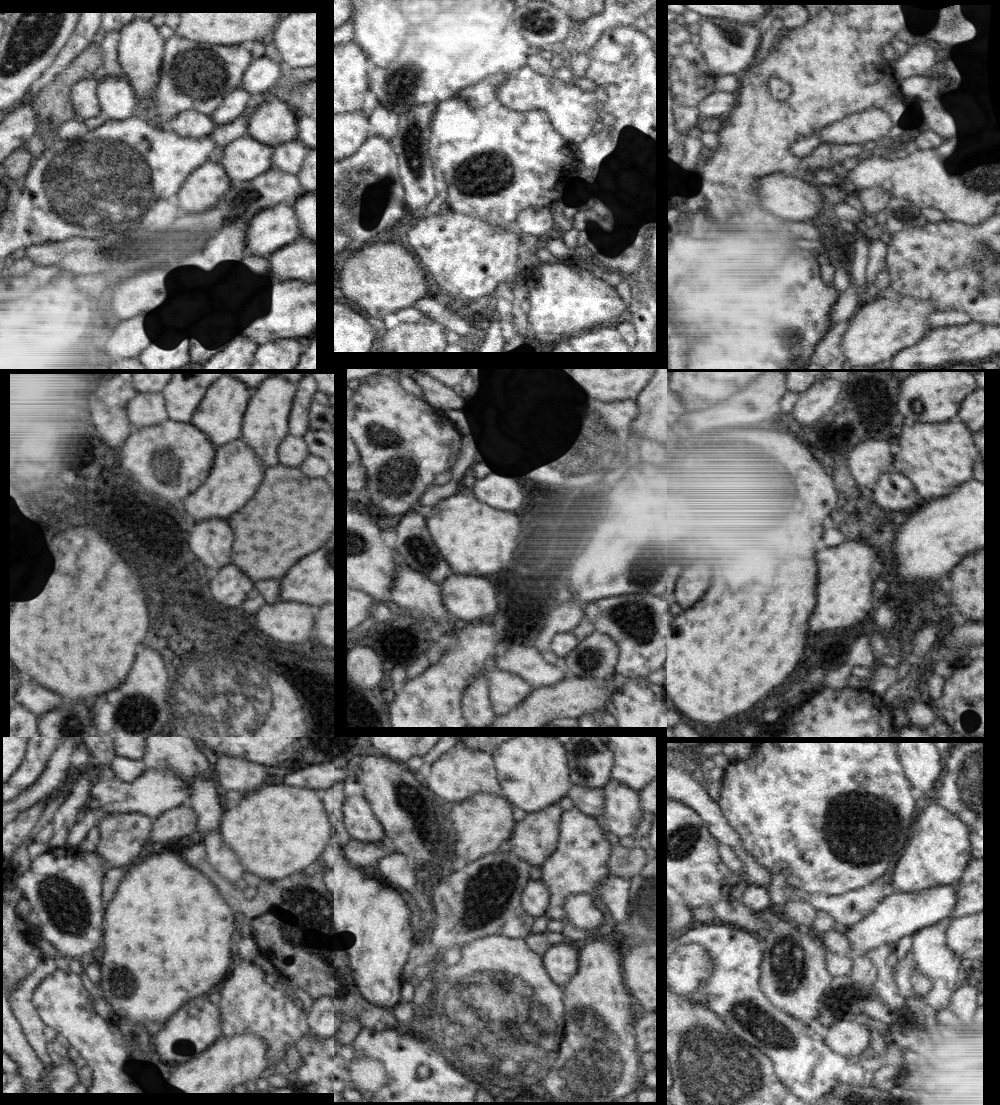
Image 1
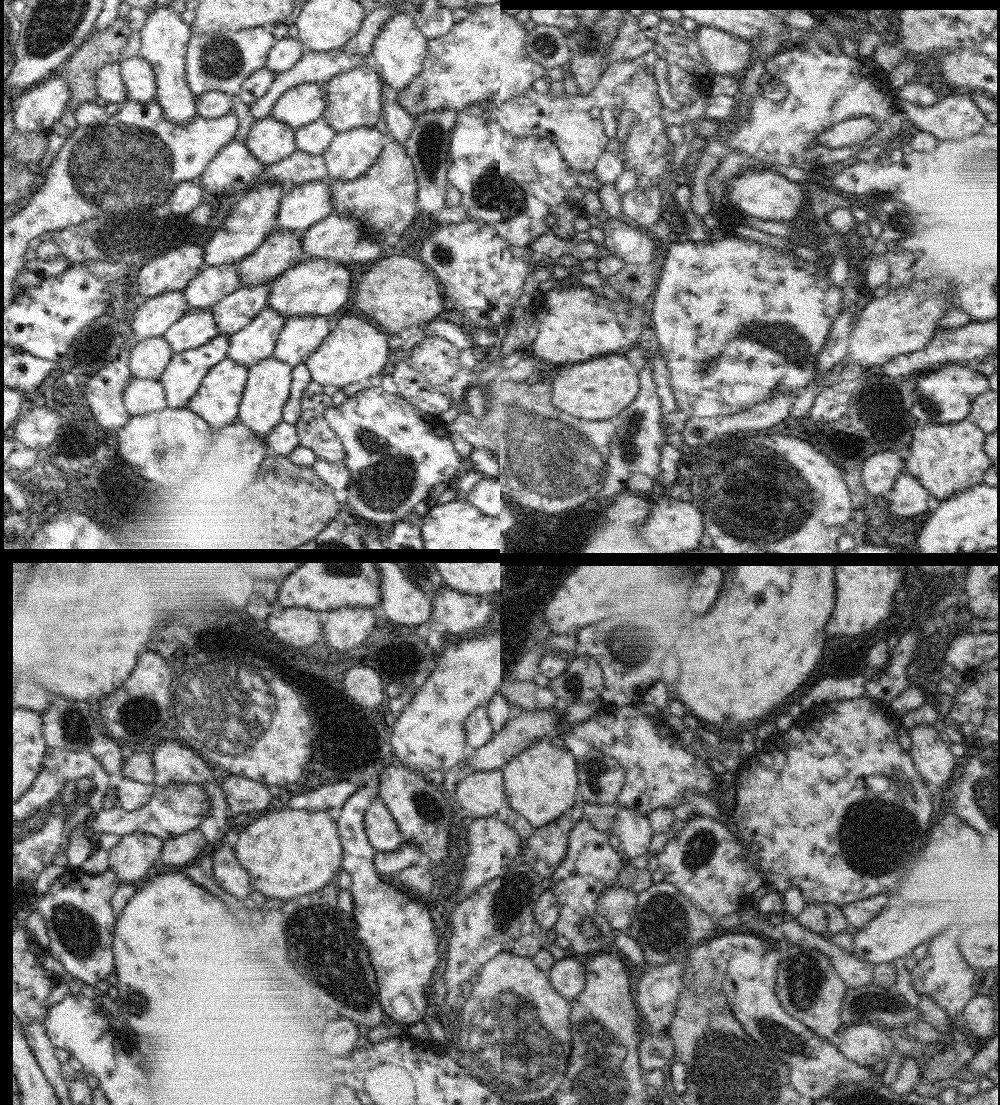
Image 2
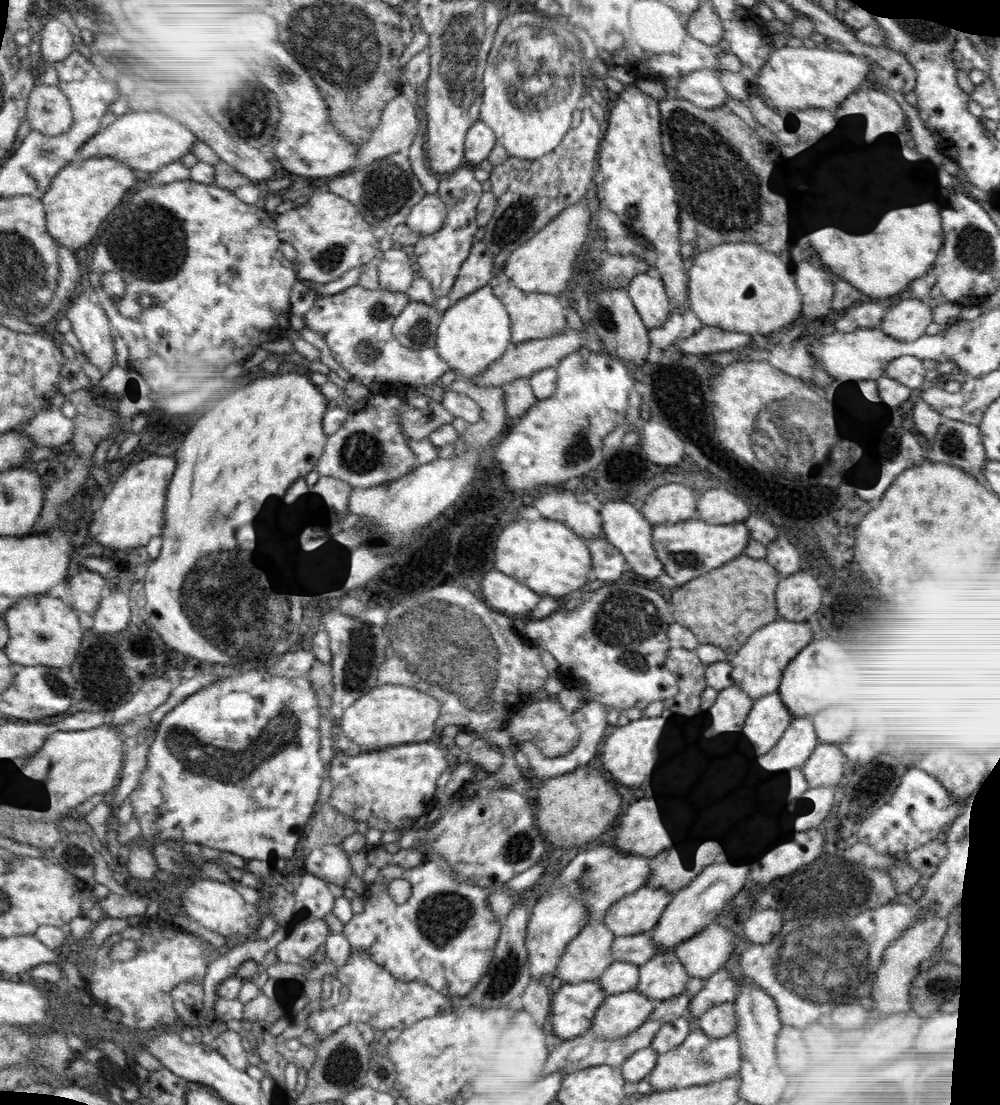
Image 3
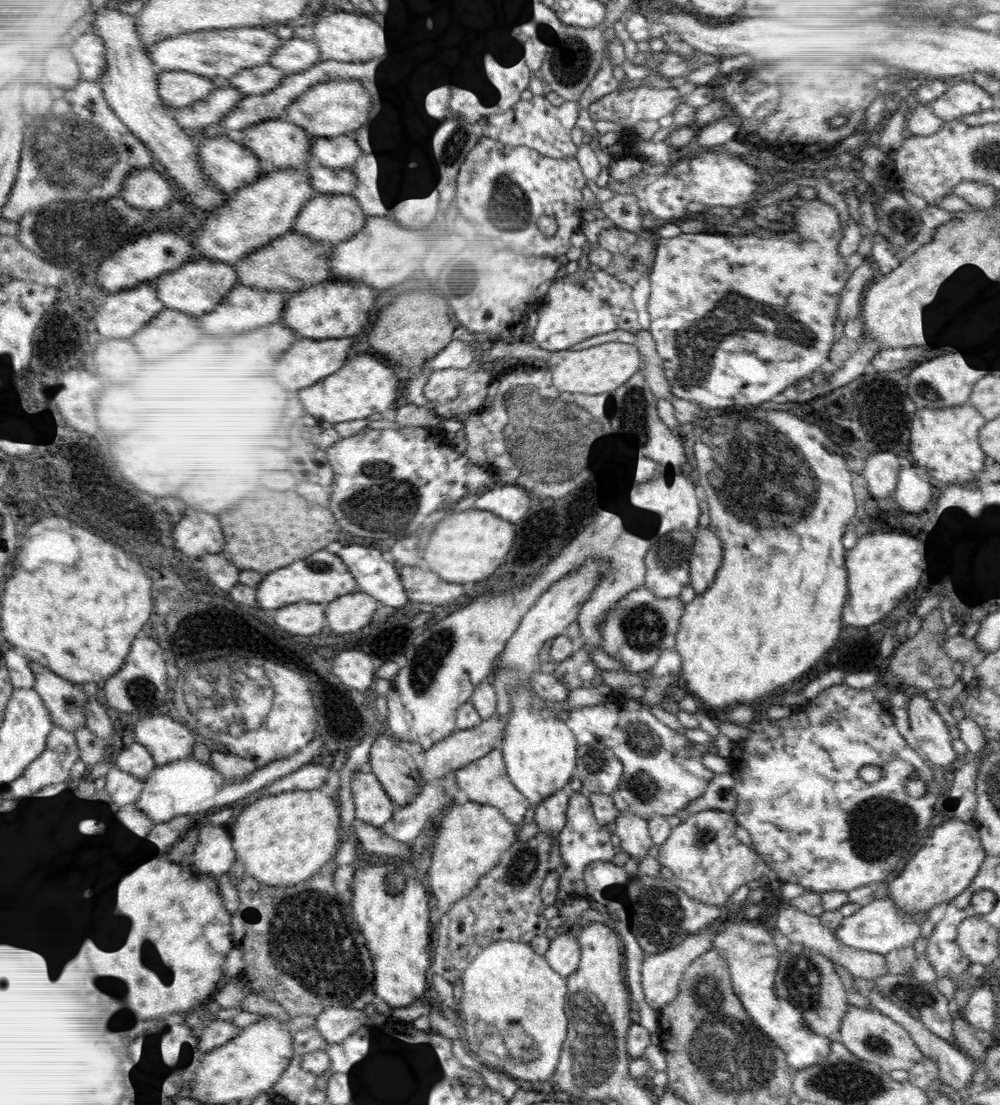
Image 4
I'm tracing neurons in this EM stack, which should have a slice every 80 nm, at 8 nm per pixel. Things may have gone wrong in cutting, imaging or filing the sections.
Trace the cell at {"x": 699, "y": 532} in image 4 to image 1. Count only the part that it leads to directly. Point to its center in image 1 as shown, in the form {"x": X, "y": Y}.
{"x": 692, "y": 584}

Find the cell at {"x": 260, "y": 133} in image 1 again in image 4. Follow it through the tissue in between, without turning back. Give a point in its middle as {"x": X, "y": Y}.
{"x": 338, "y": 107}

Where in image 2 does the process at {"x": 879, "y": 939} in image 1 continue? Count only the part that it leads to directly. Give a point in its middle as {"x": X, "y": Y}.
{"x": 894, "y": 933}

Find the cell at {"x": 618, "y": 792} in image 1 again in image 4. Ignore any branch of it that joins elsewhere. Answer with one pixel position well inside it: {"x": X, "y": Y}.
{"x": 632, "y": 829}

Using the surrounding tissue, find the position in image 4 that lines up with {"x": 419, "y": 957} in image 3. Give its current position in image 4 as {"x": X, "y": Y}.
{"x": 518, "y": 171}

